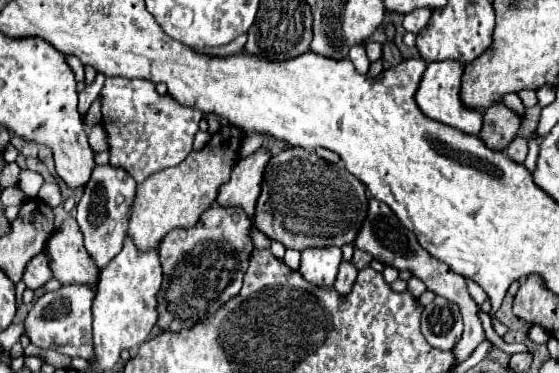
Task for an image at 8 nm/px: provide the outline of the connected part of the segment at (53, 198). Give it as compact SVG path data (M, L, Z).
M43 183L39 189L39 197L49 205L49 207L57 207L63 203L61 199L61 191L57 183Z

